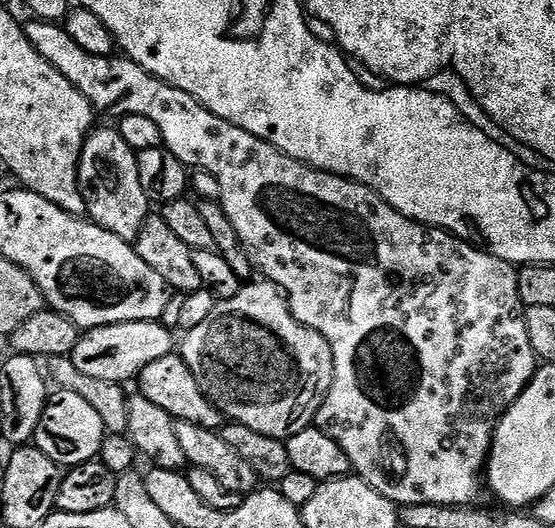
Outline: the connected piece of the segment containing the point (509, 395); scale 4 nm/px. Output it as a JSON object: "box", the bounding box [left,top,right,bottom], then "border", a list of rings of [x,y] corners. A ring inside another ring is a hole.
{"box":[25,18,537,506],"border":[[[38,18],[28,21],[25,31],[33,50],[37,50],[37,54],[41,54],[41,58],[45,58],[49,66],[56,68],[65,78],[69,78],[69,82],[73,82],[73,86],[81,90],[81,94],[85,94],[96,113],[112,112],[115,118],[142,114],[152,122],[157,122],[157,126],[161,126],[164,145],[181,163],[187,165],[188,169],[208,172],[217,180],[221,186],[218,203],[222,204],[225,214],[229,214],[229,222],[233,222],[239,235],[239,243],[243,245],[248,260],[256,269],[260,268],[267,275],[264,277],[286,296],[287,305],[297,322],[314,332],[320,332],[329,342],[335,363],[335,377],[325,402],[315,415],[314,427],[321,429],[326,436],[333,438],[333,442],[337,442],[337,446],[341,446],[341,450],[345,450],[354,475],[385,498],[389,498],[396,506],[470,505],[474,501],[471,499],[479,492],[479,484],[481,488],[481,477],[485,472],[487,454],[491,451],[491,439],[496,426],[499,425],[499,419],[507,413],[509,406],[513,406],[513,402],[517,402],[525,386],[535,377],[537,367],[537,357],[529,342],[529,330],[525,326],[525,305],[519,297],[519,273],[516,265],[497,258],[493,253],[463,240],[460,236],[454,236],[452,232],[444,232],[441,228],[428,228],[425,224],[418,224],[416,220],[405,218],[366,184],[358,184],[356,180],[346,180],[344,176],[322,172],[289,158],[281,150],[269,146],[269,142],[241,130],[241,126],[233,126],[233,122],[217,118],[217,114],[201,106],[197,98],[185,94],[185,90],[177,90],[177,86],[169,86],[161,78],[149,74],[140,64],[134,64],[126,58],[115,60],[112,55],[89,54],[88,51],[81,50],[81,46],[77,46],[73,38],[69,38],[66,27]]]}

